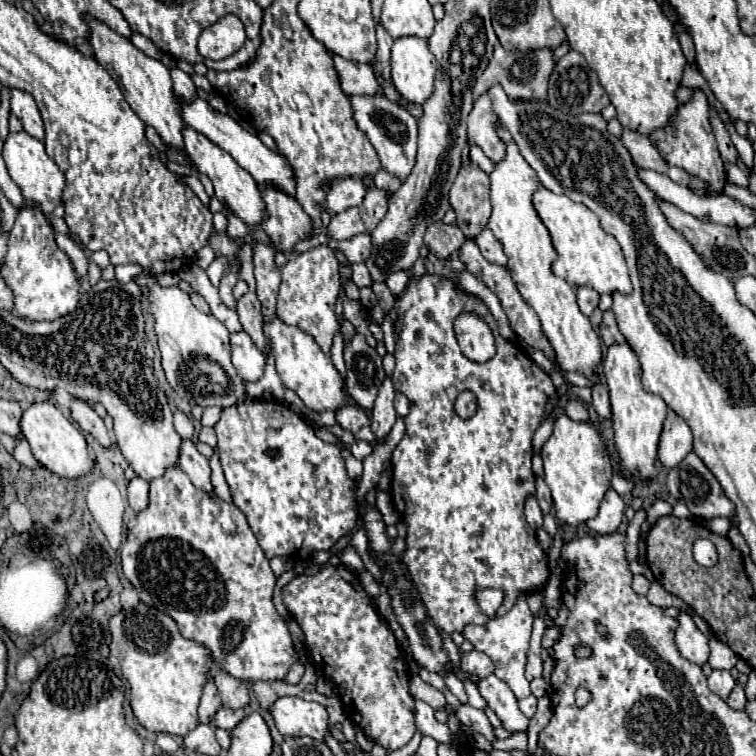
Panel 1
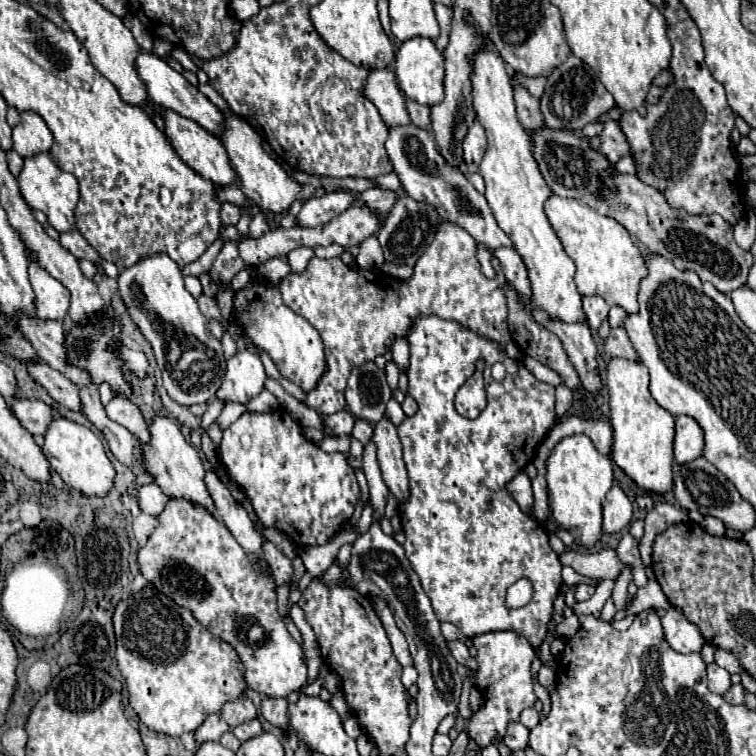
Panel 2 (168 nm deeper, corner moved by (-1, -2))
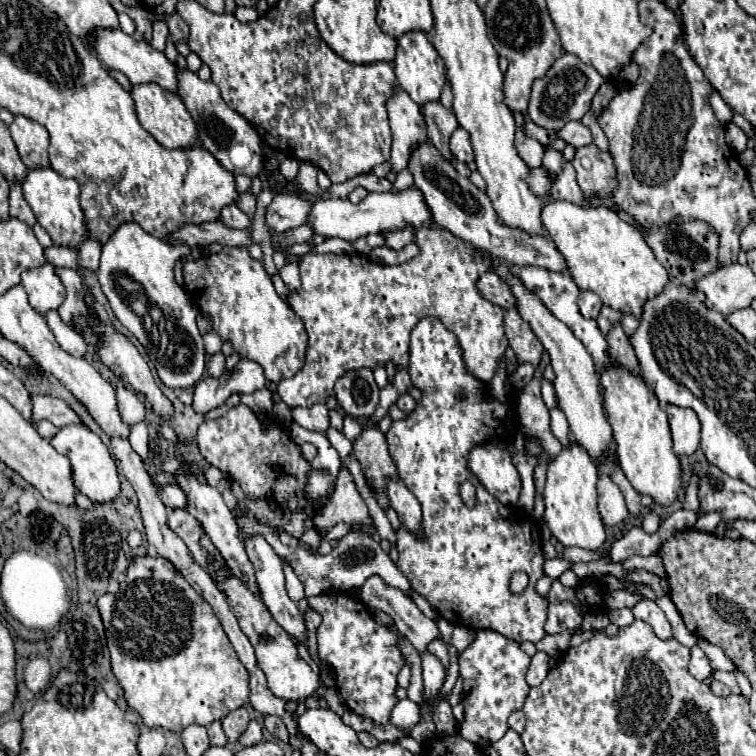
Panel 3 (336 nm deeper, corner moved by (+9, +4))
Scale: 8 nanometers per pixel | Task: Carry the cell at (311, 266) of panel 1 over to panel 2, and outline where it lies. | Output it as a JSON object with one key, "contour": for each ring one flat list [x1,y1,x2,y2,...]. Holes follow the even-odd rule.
{"contour":[[441,223,435,233,435,239,425,249,425,253,419,257,419,261,415,263,413,275,405,281,393,279,393,277,385,275,383,271,379,273,373,269,365,269,365,271,351,269,339,257,335,257,335,259,313,257,309,261,305,273,287,275,279,283,283,303,289,309,293,309,295,313,299,313,301,317,305,317,319,331,319,335,325,343,325,349,327,349,325,373,319,379,319,383,311,391,305,393,305,405,311,407,313,411,317,411,321,417,343,411,345,409,343,391,345,391,351,369,363,365,363,361,373,361,377,355,383,355,397,337,407,337,407,333,413,327,413,321,421,315,437,315,441,319,457,321,465,329,469,329,469,331,477,333,479,337,485,337,485,339,497,343,501,349,505,349,505,345,511,341,511,333,507,329,507,299,503,297,503,285,507,283,507,279,503,275,503,267,501,267,499,259,491,257,491,261,497,271,495,279,487,279,481,273,475,239,465,229,461,229,453,223]]}

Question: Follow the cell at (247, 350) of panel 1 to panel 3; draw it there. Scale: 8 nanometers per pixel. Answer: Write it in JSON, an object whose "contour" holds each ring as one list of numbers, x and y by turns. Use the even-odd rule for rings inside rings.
{"contour":[[241,359,235,369,225,369,221,377,203,377,201,383,195,385,193,409,201,415,223,405,233,393,255,393,265,389,267,379,259,363,251,359]]}

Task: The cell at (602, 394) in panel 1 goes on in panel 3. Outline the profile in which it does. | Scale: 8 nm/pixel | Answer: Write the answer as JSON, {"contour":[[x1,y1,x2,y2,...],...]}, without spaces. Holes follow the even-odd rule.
{"contour":[[487,271,485,275,481,275,477,287,485,299,489,299,491,303,495,303,499,307,503,307,503,309,517,307,517,297,513,295,511,287,495,271]]}

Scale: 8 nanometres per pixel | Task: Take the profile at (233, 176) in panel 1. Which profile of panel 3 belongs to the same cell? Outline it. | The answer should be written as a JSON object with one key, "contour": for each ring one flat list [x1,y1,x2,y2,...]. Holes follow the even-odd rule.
{"contour":[[145,83,145,85,135,85,131,89,131,97,135,99,137,107,137,117,139,123,167,149,193,149,201,147,201,139,197,133,197,125,189,111,185,109,183,101,177,95,171,95,157,87,155,83]]}

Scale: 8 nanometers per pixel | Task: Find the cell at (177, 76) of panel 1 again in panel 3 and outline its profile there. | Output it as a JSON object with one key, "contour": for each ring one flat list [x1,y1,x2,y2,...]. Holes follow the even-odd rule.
{"contour":[[155,21,155,23,153,23,153,41,151,41,151,45,153,45,157,51,165,51,167,37,169,37,169,31,167,31,165,21]]}

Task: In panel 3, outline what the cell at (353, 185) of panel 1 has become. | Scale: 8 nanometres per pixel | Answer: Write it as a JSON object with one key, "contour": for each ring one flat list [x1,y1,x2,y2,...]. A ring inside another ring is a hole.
{"contour":[[279,193,267,207,267,227,273,231,287,231,309,221,313,201,293,193]]}

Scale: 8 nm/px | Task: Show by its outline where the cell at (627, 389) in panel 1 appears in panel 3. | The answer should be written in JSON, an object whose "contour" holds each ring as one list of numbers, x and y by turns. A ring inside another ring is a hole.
{"contour":[[621,365,607,367,601,373,601,385,607,421,613,429,617,463,623,469,625,477,637,493,653,497,653,501,657,501,659,505,673,503,681,487,681,465,679,457,673,455,667,415,659,407,657,397,651,389,647,389,645,381,639,375,627,371]]}

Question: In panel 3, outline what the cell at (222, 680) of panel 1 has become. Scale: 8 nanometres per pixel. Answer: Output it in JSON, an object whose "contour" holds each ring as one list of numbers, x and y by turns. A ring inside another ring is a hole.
{"contour":[[239,707,239,709,231,711,227,717,221,719,221,725,223,725,223,731,225,731,229,743,235,743,239,739,241,731,247,727,249,721,251,719,249,719,249,713,247,713,245,707]]}

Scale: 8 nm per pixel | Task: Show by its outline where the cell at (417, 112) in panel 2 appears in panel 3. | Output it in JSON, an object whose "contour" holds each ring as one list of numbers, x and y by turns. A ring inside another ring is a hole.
{"contour":[[431,101,431,103,425,103,421,107,421,115,423,115,423,129,427,133,427,141,451,165,457,165,457,159,453,157,453,153,449,149,449,139,451,139,453,131,459,127,453,111,451,109,445,109,439,101]]}

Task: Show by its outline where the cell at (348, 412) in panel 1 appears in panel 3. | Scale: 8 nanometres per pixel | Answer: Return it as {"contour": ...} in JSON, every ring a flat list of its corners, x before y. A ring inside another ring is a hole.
{"contour":[[313,405,307,409,295,407,293,421,309,431,327,431,329,429,329,409,325,405]]}

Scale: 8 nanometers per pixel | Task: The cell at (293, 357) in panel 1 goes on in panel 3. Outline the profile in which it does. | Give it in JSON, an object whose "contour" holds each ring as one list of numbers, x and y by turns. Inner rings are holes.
{"contour":[[223,247,221,253,205,255,195,263,185,261,183,275,185,289,197,307,211,315,213,329,221,339,229,339,241,357,257,361,269,383,277,385,303,367,307,353,307,331,303,321,279,297,263,263,251,259,245,247]]}

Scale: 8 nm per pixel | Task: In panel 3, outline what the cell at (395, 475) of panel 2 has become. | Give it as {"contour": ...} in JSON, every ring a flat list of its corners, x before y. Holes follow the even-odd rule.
{"contour":[[387,479,387,497,391,507,397,511,399,521,409,527,411,531,417,531,421,527,421,505,413,497,413,493,405,487,403,481,393,481]]}

